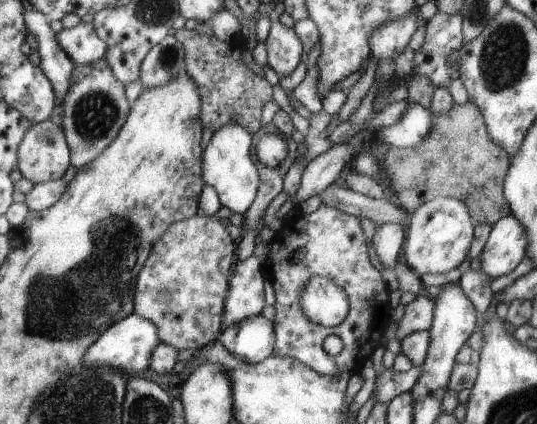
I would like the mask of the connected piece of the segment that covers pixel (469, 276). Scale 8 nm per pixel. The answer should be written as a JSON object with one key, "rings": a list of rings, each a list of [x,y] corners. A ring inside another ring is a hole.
{"rings":[[[470,271],[462,273],[459,277],[459,286],[464,296],[472,303],[478,314],[483,314],[492,299],[489,283],[492,281],[482,271]]]}

